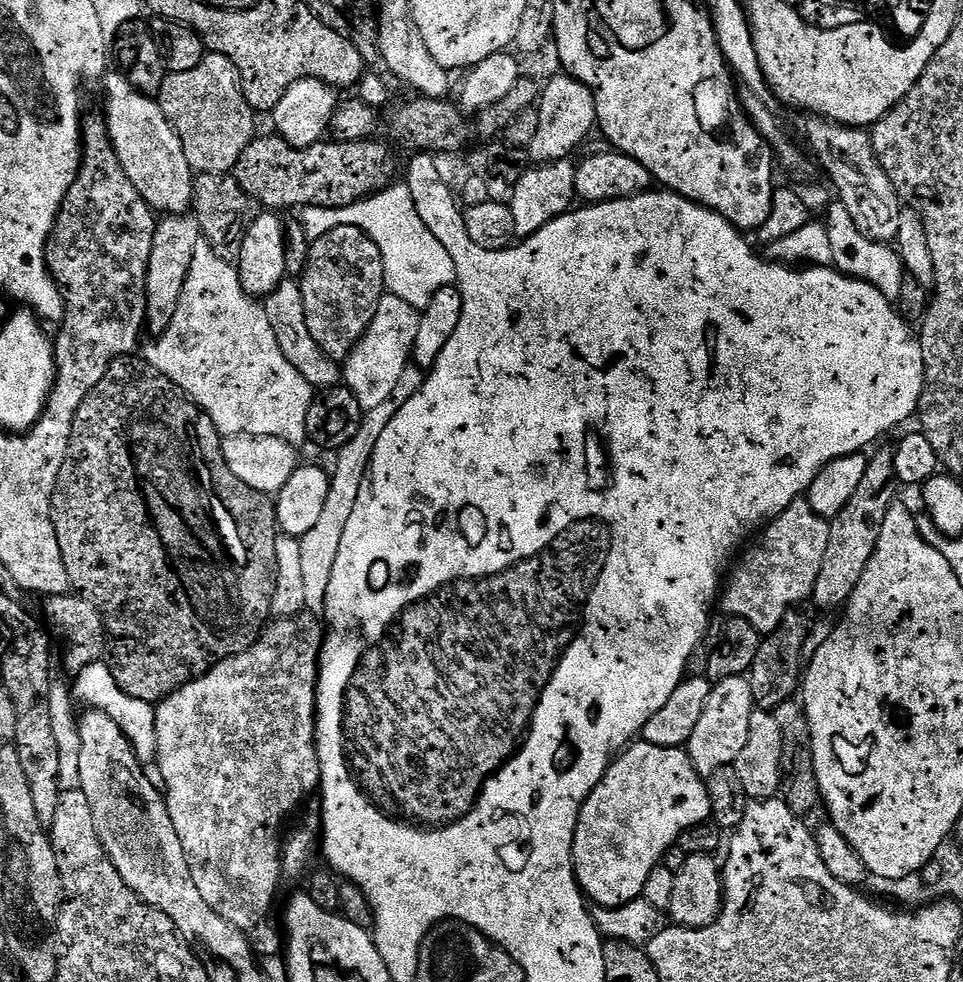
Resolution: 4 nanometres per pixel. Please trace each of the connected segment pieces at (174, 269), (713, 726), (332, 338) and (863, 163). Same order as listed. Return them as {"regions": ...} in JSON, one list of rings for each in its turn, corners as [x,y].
{"regions":[[[[168,214],[156,225],[156,237],[148,263],[148,316],[156,319],[160,326],[167,325],[180,303],[188,272],[197,259],[196,243],[202,240],[200,224],[192,214]]],[[[747,675],[715,681],[707,708],[703,711],[702,718],[698,720],[698,726],[694,728],[694,734],[690,734],[686,745],[688,757],[692,759],[701,776],[707,778],[718,770],[735,765],[746,747],[751,716],[757,708],[755,690]]],[[[338,226],[311,241],[312,249],[308,252],[308,265],[304,268],[304,280],[299,281],[301,298],[304,303],[304,328],[311,336],[313,344],[321,348],[325,355],[337,362],[347,361],[354,346],[366,334],[374,314],[378,310],[378,302],[386,294],[384,280],[384,262],[382,250],[374,242],[370,234],[358,226]]],[[[815,114],[797,116],[800,116],[796,120],[797,130],[808,139],[809,144],[816,151],[825,174],[832,179],[830,184],[835,195],[850,210],[854,225],[872,240],[896,242],[899,238],[902,201],[876,156],[871,135],[863,128],[835,124],[824,116]]]]}

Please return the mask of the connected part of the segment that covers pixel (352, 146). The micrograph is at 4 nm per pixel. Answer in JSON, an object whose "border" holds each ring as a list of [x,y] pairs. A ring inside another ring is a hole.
{"border":[[[278,134],[271,135],[255,137],[234,169],[241,189],[265,209],[276,212],[298,206],[340,209],[379,192],[395,179],[396,160],[379,139],[352,143],[323,140],[312,147],[296,148]]]}

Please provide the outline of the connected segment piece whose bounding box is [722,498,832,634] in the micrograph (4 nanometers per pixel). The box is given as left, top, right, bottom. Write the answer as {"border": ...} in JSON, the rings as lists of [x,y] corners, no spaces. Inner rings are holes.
{"border":[[[808,499],[795,500],[763,529],[764,537],[760,544],[754,545],[744,557],[741,555],[735,561],[736,569],[734,564],[732,577],[730,572],[722,592],[727,615],[750,622],[750,626],[754,626],[754,630],[761,634],[775,631],[787,611],[803,605],[803,600],[807,601],[811,597],[818,576],[822,574],[822,562],[826,558],[826,546],[830,546],[831,529],[831,523],[811,508]]]}

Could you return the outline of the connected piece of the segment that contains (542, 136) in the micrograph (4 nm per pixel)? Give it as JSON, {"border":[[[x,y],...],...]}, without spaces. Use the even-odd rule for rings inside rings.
{"border":[[[567,74],[559,75],[550,77],[546,82],[543,81],[540,90],[538,135],[526,149],[527,155],[532,155],[536,159],[534,161],[537,165],[569,159],[573,155],[571,152],[580,143],[583,145],[593,135],[593,133],[591,134],[592,128],[594,132],[597,127],[594,94],[585,84],[578,82],[574,77]]]}

